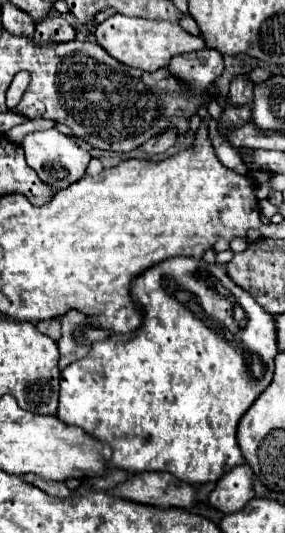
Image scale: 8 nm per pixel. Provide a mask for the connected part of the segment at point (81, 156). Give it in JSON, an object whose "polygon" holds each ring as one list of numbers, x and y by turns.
{"polygon":[[56,128,28,134,22,140,22,148,24,148,28,164,34,166,34,170,40,176,40,180,44,180,44,184,48,184,52,190,68,188,74,180,80,180,86,174,86,166,88,166,88,162,92,158,86,150,76,146,68,136,64,136]]}

